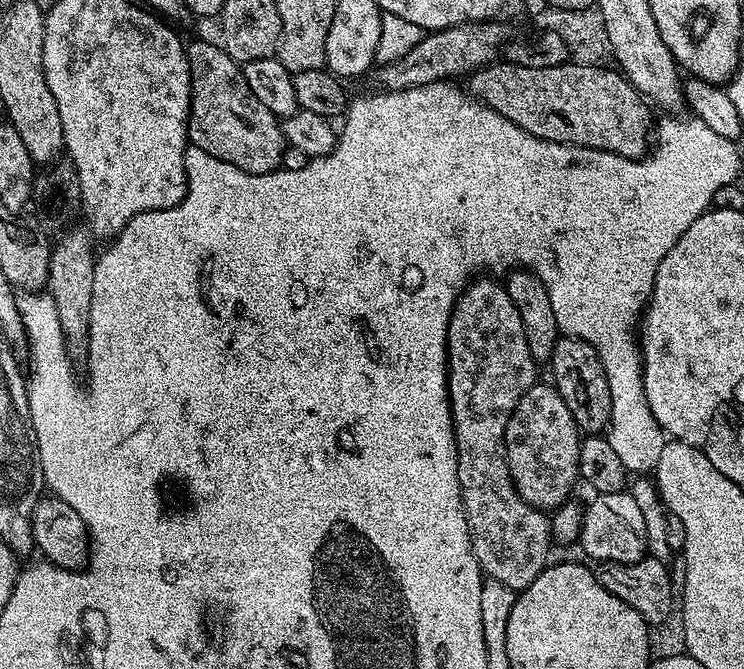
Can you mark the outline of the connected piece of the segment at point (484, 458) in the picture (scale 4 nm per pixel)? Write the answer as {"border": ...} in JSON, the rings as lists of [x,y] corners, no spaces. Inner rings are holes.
{"border":[[[479,280],[469,283],[455,297],[448,323],[448,402],[452,406],[452,429],[456,435],[458,482],[464,513],[468,518],[468,531],[472,534],[481,569],[489,577],[519,590],[530,586],[530,582],[534,582],[534,578],[538,578],[540,571],[549,563],[548,544],[553,543],[549,517],[516,493],[512,478],[508,475],[508,459],[504,456],[508,419],[522,394],[537,383],[538,361],[530,354],[530,346],[526,346],[522,318],[514,302],[510,302],[507,287],[492,280]]]}

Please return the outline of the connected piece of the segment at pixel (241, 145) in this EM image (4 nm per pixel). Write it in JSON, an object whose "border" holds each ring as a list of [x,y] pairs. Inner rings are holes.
{"border":[[[196,40],[186,51],[193,78],[189,141],[250,174],[277,171],[284,159],[284,130],[277,116],[252,93],[243,67],[219,43]]]}

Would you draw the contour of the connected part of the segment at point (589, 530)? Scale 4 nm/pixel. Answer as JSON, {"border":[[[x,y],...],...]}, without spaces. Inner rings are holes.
{"border":[[[631,491],[596,494],[592,498],[592,501],[587,501],[584,509],[584,521],[578,541],[579,547],[584,547],[585,554],[589,556],[587,559],[592,562],[609,560],[619,564],[633,564],[645,559],[648,552],[648,531],[646,530],[646,522],[642,519],[642,510],[638,510],[638,502],[634,502]]]}

